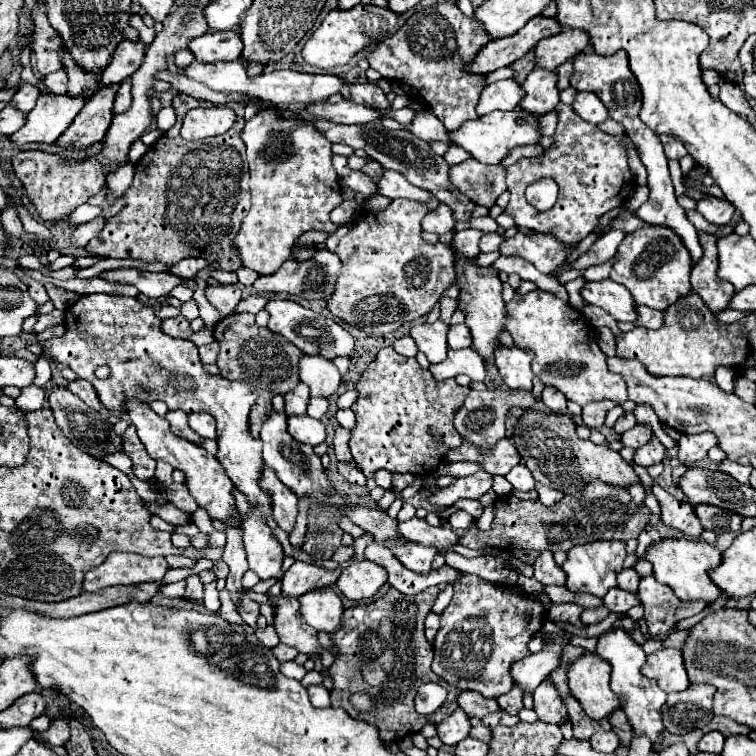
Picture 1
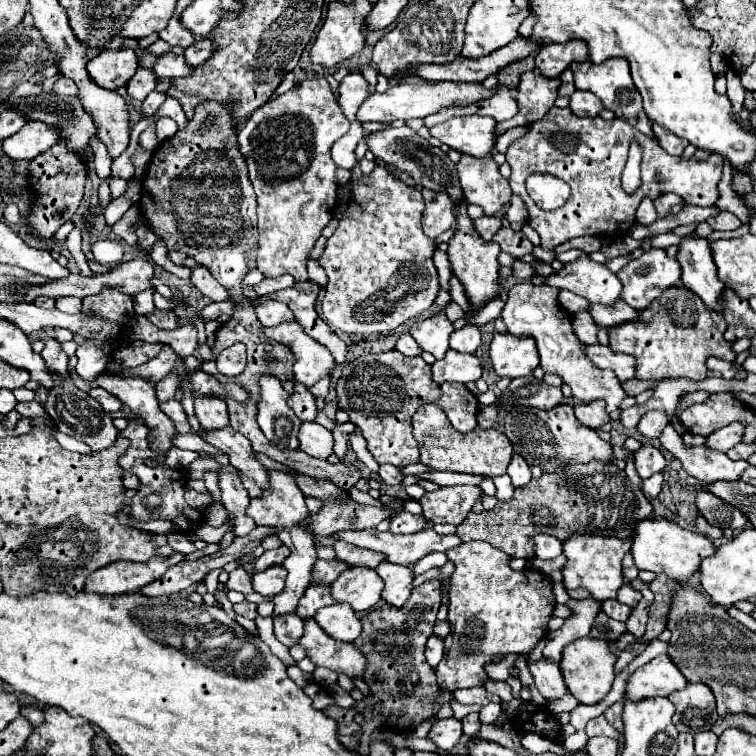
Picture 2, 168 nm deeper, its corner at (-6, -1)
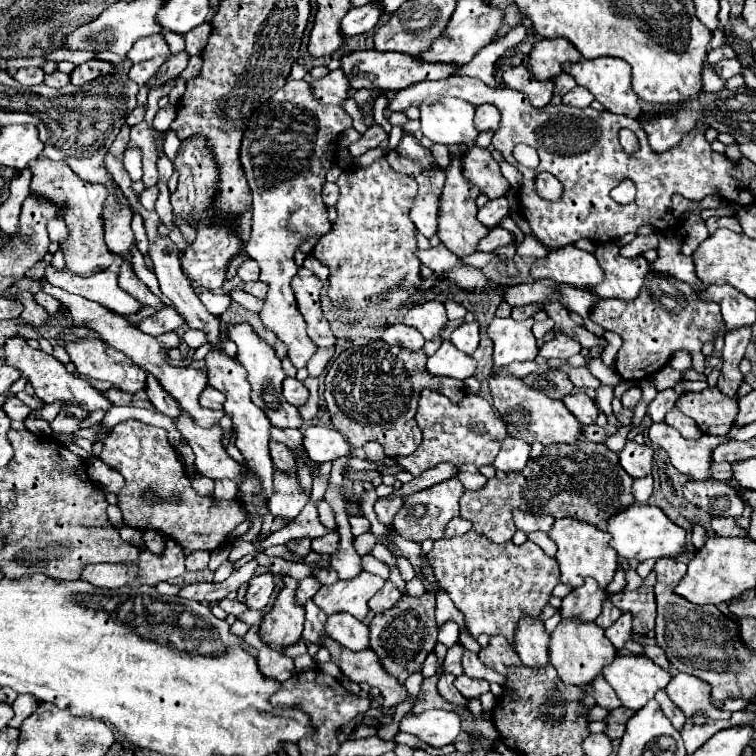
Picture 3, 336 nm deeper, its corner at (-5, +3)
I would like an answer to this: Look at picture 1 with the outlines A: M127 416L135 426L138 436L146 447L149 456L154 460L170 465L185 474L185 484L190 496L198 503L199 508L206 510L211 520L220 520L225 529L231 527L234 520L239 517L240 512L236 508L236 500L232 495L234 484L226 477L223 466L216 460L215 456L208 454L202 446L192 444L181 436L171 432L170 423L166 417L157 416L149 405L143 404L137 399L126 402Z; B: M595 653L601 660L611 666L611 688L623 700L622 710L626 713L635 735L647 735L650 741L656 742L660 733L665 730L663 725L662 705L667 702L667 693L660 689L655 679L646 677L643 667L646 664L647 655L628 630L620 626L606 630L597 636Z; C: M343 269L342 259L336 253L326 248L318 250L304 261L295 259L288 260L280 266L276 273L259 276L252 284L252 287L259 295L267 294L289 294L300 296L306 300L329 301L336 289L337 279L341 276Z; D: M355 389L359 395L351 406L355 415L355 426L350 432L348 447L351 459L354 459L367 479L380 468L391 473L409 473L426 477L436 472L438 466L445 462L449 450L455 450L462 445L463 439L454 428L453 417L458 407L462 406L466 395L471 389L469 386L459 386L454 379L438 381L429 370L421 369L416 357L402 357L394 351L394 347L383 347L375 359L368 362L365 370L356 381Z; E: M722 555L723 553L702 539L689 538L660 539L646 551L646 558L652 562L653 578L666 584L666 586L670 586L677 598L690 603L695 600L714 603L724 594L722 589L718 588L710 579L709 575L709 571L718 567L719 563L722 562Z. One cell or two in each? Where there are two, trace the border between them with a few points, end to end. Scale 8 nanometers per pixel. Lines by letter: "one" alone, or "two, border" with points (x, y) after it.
A: one
B: one
C: one
D: one
E: one

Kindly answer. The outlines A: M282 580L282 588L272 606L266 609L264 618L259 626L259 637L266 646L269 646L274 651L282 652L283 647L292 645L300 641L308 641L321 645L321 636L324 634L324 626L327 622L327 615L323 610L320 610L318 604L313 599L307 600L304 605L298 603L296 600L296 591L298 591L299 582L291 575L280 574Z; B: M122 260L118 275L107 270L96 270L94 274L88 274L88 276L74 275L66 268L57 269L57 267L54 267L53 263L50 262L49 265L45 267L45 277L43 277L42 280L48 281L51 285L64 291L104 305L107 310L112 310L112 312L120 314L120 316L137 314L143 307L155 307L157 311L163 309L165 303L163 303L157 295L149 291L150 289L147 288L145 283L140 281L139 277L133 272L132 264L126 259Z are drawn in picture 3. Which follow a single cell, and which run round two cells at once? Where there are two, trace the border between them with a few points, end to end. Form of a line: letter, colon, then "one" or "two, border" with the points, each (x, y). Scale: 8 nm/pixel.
A: two, border (304, 605), (305, 614), (300, 634), (301, 638)
B: two, border (118, 275), (117, 283), (142, 307)

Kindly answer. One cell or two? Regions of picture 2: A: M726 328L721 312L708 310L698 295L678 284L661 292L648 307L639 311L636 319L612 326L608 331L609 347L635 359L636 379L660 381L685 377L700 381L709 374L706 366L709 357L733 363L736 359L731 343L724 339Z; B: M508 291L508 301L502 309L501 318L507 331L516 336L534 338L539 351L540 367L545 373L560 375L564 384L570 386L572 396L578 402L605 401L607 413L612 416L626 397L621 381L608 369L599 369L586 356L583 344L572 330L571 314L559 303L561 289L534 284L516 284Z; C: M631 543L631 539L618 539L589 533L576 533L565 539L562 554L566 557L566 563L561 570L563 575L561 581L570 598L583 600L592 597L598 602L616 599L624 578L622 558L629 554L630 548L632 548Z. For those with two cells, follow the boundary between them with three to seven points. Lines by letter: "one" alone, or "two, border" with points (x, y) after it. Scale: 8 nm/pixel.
A: one
B: one
C: one

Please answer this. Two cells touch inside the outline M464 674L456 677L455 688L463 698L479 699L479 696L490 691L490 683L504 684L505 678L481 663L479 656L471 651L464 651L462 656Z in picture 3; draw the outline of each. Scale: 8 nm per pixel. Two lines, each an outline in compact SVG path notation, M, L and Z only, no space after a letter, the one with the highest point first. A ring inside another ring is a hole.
M464 651L462 656L462 667L464 675L471 679L480 679L488 681L488 683L504 684L505 678L500 673L496 673L491 668L481 663L479 656L471 651Z
M461 674L460 677L456 677L454 681L455 688L457 688L462 697L467 700L479 699L479 696L490 691L489 684L488 681L471 679L471 677L467 677L467 675L464 674Z

